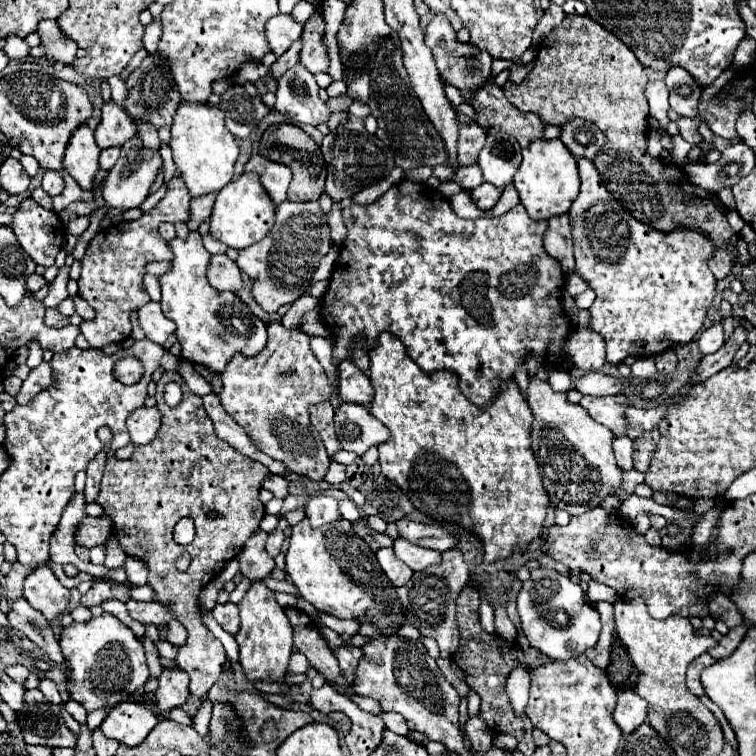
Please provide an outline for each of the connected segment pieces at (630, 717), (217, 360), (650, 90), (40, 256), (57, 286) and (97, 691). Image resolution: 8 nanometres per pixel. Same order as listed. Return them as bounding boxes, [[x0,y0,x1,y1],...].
[[613,689,647,733],[159,231,267,373],[645,81,669,123],[11,197,63,267],[43,265,69,309],[59,613,149,711]]

